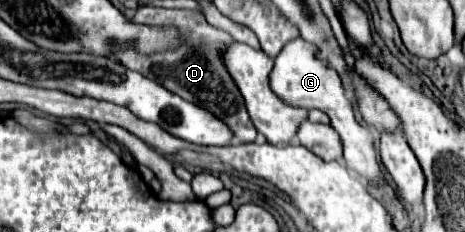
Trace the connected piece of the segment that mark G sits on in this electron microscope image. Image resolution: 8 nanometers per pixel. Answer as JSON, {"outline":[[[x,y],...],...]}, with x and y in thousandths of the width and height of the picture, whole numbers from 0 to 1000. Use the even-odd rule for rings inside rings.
{"outline":[[[645,159],[637,177],[619,177],[606,203],[606,228],[589,254],[589,306],[581,323],[581,366],[589,401],[619,453],[697,478],[714,513],[714,547],[727,565],[735,599],[740,685],[744,685],[748,728],[770,746],[800,806],[830,797],[796,556],[766,522],[761,453],[735,384],[735,341],[697,263],[684,263],[684,246],[675,246],[675,194],[658,194],[658,177],[649,177]]]}

